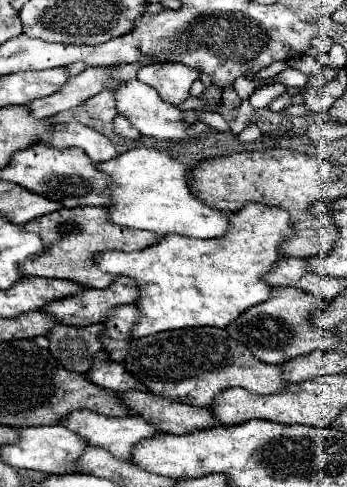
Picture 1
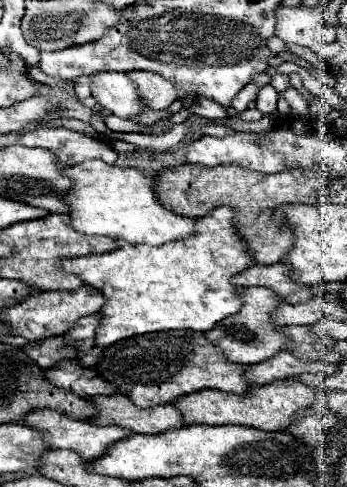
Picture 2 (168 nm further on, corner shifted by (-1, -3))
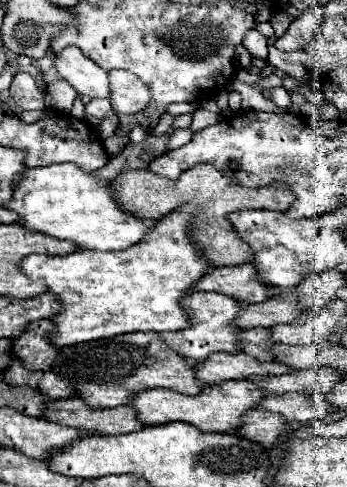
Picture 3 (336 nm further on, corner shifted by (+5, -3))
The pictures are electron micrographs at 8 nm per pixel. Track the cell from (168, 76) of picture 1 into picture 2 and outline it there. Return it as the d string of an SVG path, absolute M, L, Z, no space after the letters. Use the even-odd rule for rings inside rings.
M131 71L129 77L137 83L141 99L151 109L167 109L177 99L177 89L171 81L159 77L151 71Z

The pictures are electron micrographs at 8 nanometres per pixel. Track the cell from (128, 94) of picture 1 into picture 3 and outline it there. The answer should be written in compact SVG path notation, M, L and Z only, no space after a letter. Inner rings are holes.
M65 47L61 53L55 53L55 69L59 75L79 93L91 99L109 97L107 73L95 65L89 57L85 57L77 47Z

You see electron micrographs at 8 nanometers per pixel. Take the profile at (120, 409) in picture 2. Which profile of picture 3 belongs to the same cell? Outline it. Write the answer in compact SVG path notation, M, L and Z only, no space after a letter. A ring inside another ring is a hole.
M79 397L49 401L49 405L45 405L43 419L65 427L75 427L85 433L101 435L123 435L143 429L135 417L133 407L125 405L113 409L91 409Z

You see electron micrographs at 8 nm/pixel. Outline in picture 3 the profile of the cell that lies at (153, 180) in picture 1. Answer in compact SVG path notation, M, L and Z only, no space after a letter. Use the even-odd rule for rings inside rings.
M59 163L59 165L27 169L25 173L17 175L15 185L17 185L17 189L13 189L13 197L3 207L13 209L19 215L17 223L29 231L39 231L39 233L51 235L55 239L71 241L79 249L91 249L91 251L127 249L127 247L139 243L145 237L145 233L151 229L151 221L137 219L135 215L129 215L119 209L119 205L113 199L111 189L109 189L109 183L97 181L95 177L87 175L83 169L79 169L73 163Z

